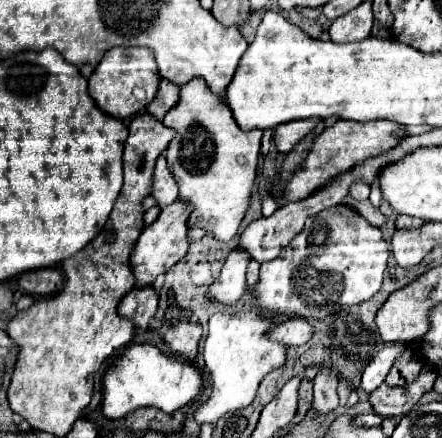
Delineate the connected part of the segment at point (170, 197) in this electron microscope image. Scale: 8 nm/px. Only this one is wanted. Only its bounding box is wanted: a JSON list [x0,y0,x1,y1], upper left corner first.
[151,154,179,208]

